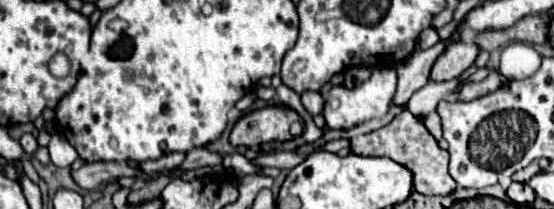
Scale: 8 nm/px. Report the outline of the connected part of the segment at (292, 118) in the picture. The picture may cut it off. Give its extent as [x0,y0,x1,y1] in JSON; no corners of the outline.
[230,105,306,147]

